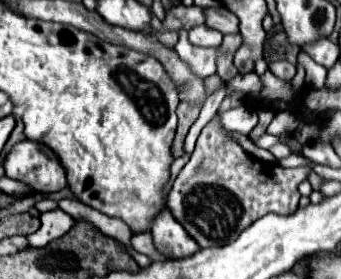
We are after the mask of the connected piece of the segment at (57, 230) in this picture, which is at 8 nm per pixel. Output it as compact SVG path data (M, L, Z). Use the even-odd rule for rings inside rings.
M60 208L58 210L52 210L52 212L44 212L40 216L40 222L42 222L42 226L34 234L26 236L28 242L30 242L30 246L34 246L34 248L46 246L52 238L64 236L70 228L74 228L74 218L70 218Z

